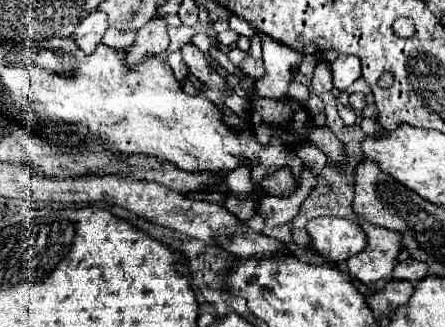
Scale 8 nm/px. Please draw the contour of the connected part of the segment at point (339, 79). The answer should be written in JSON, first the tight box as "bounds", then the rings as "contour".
{"bounds":[327,54,361,90],"contour":[[[341,54],[339,58],[335,58],[333,62],[327,62],[327,64],[333,74],[333,86],[337,90],[345,90],[361,76],[361,62],[357,60],[357,56]]]}

